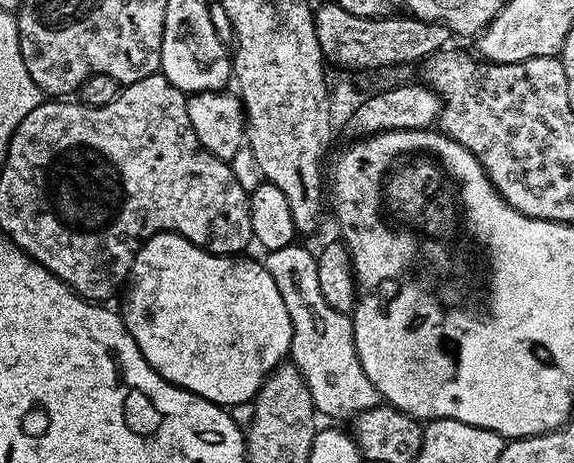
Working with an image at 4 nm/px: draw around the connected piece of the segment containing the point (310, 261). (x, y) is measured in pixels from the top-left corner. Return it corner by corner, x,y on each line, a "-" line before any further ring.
294,243
268,250
264,256
265,269
271,279
275,279
275,287
279,287
279,295
283,295
283,303
287,303
291,315
293,342
289,352
292,364
303,375
318,414
352,419
363,411
374,409
379,403
379,394
357,358
353,318
323,299
315,253

